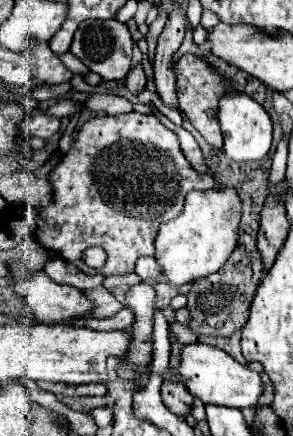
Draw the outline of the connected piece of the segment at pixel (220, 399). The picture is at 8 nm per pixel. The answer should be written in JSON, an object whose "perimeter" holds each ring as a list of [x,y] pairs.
{"perimeter":[[[188,344],[182,348],[182,362],[174,372],[176,380],[182,380],[192,396],[198,396],[204,404],[222,404],[238,410],[258,408],[258,398],[264,392],[264,382],[258,372],[238,364],[230,354],[208,344]]]}

